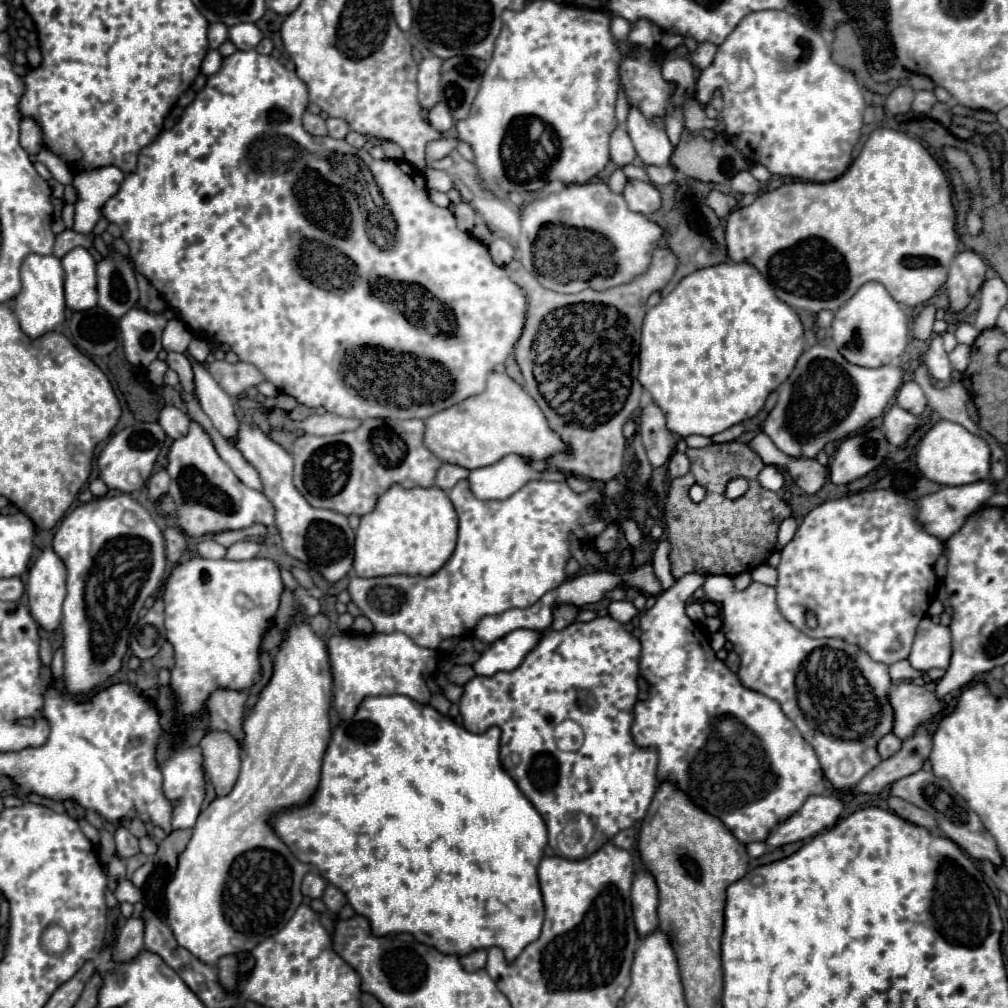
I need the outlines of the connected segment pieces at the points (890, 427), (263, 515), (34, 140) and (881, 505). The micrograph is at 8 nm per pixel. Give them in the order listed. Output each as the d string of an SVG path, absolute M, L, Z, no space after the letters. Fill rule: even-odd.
M892 406L884 414L884 430L892 446L902 446L916 428L918 428L918 418L902 410L900 406Z
M192 422L190 432L184 438L174 440L166 470L172 478L168 492L176 504L174 520L186 536L200 538L208 534L244 530L256 522L266 526L274 524L274 508L268 498L262 492L240 484L236 474L218 456L210 436L202 430L200 424Z
M24 118L20 124L20 144L28 154L38 154L42 150L42 134L32 118Z
M862 490L816 506L780 552L776 592L782 616L810 638L842 638L860 646L876 662L890 666L908 658L916 628L936 594L934 564L944 548L938 538L918 526L914 516L914 500L890 490ZM808 612L816 616L816 628L806 626Z

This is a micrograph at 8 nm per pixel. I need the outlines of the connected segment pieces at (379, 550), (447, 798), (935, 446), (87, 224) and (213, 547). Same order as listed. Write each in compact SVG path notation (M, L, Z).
M392 486L384 492L374 508L374 512L360 518L360 528L356 530L356 556L354 556L354 572L362 578L374 576L390 576L390 574L406 574L406 576L432 576L436 574L446 560L452 556L458 538L458 516L448 498L448 494L440 488L410 488Z
M408 696L366 698L358 708L358 714L354 714L352 720L342 722L332 734L330 746L324 754L320 792L316 790L312 802L306 808L294 808L274 816L272 826L300 862L316 864L318 872L346 894L352 908L370 920L374 936L408 932L418 942L430 944L440 952L448 952L454 956L464 956L468 952L474 952L476 948L486 950L498 946L502 948L504 958L510 964L530 942L538 940L542 932L544 904L536 868L544 856L544 848L548 842L546 824L536 808L528 802L528 798L520 792L520 788L516 788L516 782L504 772L500 764L500 728L496 726L484 734L472 734L466 728L456 726L448 716L436 712L432 706L420 706Z
M940 420L916 446L916 464L928 480L940 486L972 484L972 480L988 480L990 476L990 446L982 436L968 432L964 426Z
M114 166L78 172L74 176L74 186L78 190L78 202L74 204L74 232L90 234L93 231L100 218L100 208L118 192L122 180L122 170Z
M206 538L206 540L198 542L198 544L194 544L194 552L200 554L202 558L224 558L226 548L216 544L212 538Z

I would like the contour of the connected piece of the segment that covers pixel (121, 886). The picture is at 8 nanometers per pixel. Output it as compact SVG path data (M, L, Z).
M120 878L118 880L118 886L114 890L118 902L130 902L130 904L136 904L142 900L142 890L138 886L132 884L132 880L128 878Z

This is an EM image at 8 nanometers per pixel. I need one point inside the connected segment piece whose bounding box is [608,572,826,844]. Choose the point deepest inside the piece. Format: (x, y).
(732, 751)

